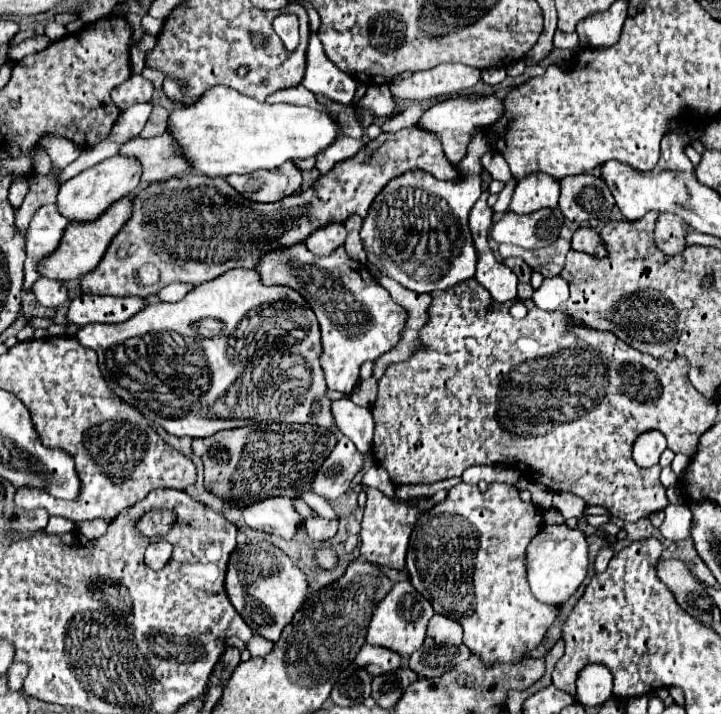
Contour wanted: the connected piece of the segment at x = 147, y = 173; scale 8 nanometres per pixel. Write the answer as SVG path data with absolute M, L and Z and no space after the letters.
M168 130L154 138L132 138L120 152L126 156L136 156L142 162L144 184L164 182L190 170L190 162L178 154L178 146L174 146L174 138L170 138Z

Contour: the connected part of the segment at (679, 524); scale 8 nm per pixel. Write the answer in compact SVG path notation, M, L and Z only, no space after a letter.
M670 504L664 512L666 512L666 520L659 528L662 536L672 542L689 538L692 526L690 508L682 504Z

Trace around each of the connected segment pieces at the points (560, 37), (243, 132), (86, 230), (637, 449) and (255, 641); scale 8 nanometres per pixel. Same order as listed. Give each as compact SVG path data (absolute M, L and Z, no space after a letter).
M556 30L554 34L554 46L562 48L562 50L574 50L578 46L578 36L574 32L560 32Z
M214 86L196 104L174 110L168 118L168 130L172 132L176 142L184 146L184 154L188 156L196 172L206 174L210 178L226 178L230 174L252 174L258 170L272 170L288 160L312 158L326 150L330 142L334 142L334 138L342 132L342 124L338 122L338 118L318 112L314 108L294 104L266 104L250 96L238 94L238 90L232 90L228 86Z
M120 198L114 206L110 206L110 210L106 210L106 214L102 214L102 218L98 218L98 222L86 222L86 226L82 226L82 222L70 222L64 230L62 242L58 244L58 250L54 250L54 254L50 254L50 258L46 258L42 266L38 266L38 274L54 280L72 280L92 272L102 260L112 238L130 218L130 214L132 214L132 200Z
M658 430L642 432L634 442L634 462L642 468L658 464L660 454L666 450L666 438Z
M254 636L248 644L246 644L246 650L252 654L252 656L264 656L268 654L272 648L272 642L262 638L262 636Z

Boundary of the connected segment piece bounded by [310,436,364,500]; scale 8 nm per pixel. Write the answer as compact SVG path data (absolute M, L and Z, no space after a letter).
M340 436L334 450L312 478L310 490L326 500L340 498L348 490L354 474L362 468L362 462L364 454L356 450L354 442L350 442L346 436Z

